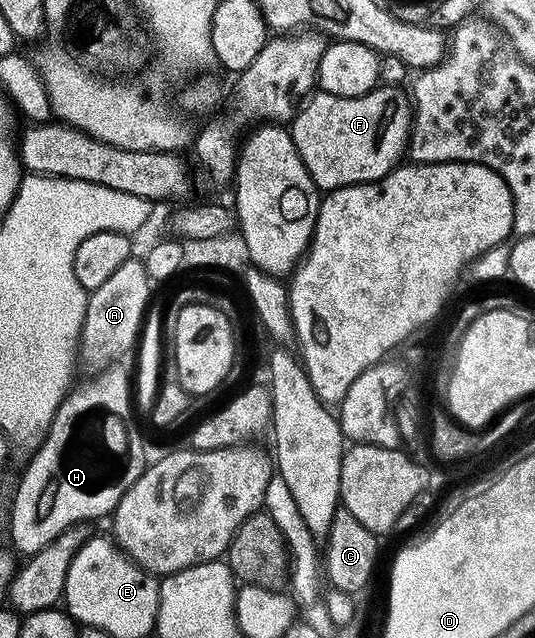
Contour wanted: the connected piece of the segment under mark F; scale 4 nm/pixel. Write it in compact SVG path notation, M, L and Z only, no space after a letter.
M378 85L368 94L356 98L342 98L332 94L315 92L300 105L298 114L290 123L291 139L320 191L330 192L342 186L381 180L404 161L407 142L411 139L413 103L406 89L397 86Z

